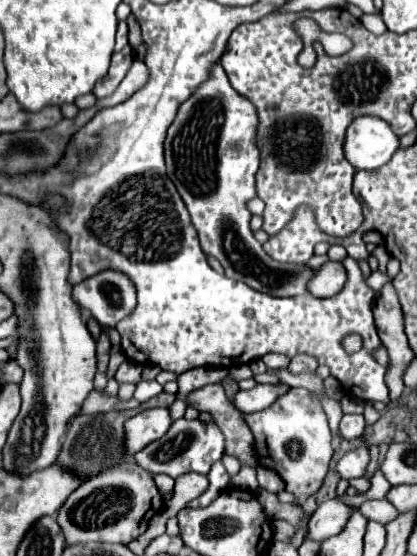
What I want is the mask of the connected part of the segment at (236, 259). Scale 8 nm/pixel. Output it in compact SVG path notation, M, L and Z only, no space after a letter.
M216 62L210 68L208 80L202 82L196 88L196 92L186 102L180 104L176 118L168 128L168 134L164 140L164 158L166 158L168 178L176 184L176 188L190 212L190 218L198 232L202 250L206 254L212 254L216 260L220 260L228 278L240 280L240 282L252 286L254 290L260 290L270 296L310 294L308 282L310 282L310 278L314 278L316 270L308 268L306 264L296 264L296 268L292 268L288 264L274 262L274 258L270 258L264 252L262 244L254 238L254 234L250 230L252 214L246 208L246 202L256 198L256 178L254 176L256 176L258 164L260 164L260 158L258 158L260 152L256 148L256 132L254 132L256 126L258 126L256 108L250 102L246 102L246 98L240 96L230 86L222 64Z

